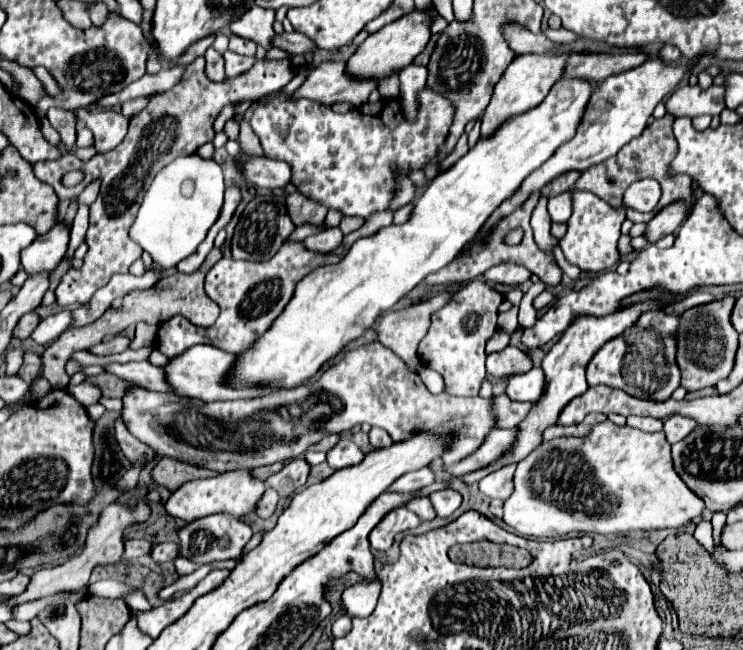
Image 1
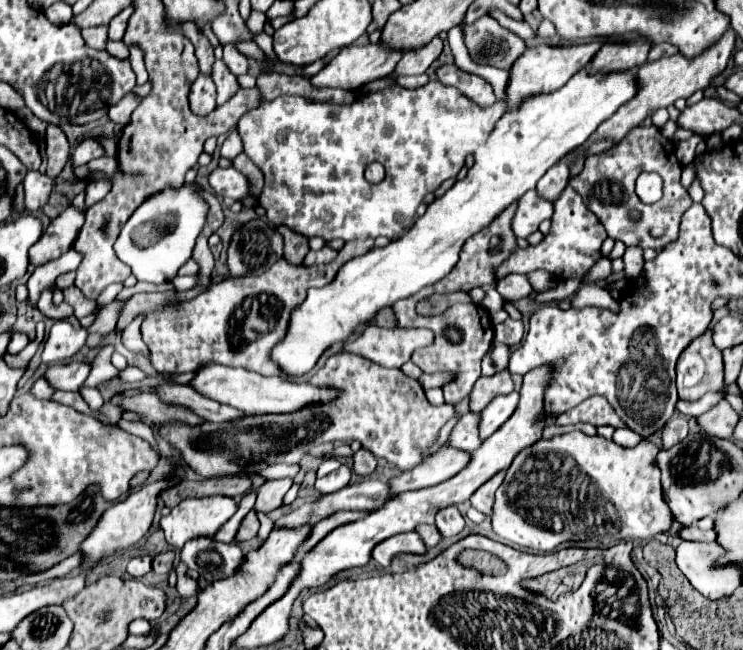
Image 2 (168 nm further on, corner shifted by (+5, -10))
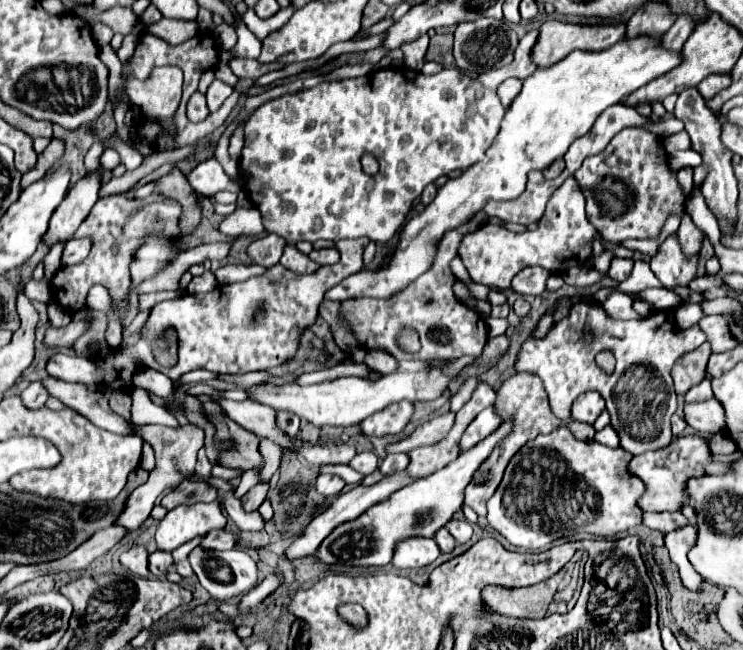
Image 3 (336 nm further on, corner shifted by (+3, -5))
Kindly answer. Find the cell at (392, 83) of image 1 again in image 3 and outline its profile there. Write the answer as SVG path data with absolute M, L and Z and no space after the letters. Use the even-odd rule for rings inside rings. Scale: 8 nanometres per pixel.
M423 35L421 39L405 45L405 49L401 49L405 55L405 67L413 71L421 71L421 67L425 65L427 47L429 47L429 35Z

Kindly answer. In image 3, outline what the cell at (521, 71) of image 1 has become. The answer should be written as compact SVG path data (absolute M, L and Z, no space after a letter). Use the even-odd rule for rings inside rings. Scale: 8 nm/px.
M545 21L539 29L539 37L537 43L531 49L531 61L543 69L543 67L551 67L555 63L559 63L561 59L565 59L571 51L581 49L581 51L605 51L611 45L615 45L625 33L625 25L569 25L569 23L561 23L561 21Z

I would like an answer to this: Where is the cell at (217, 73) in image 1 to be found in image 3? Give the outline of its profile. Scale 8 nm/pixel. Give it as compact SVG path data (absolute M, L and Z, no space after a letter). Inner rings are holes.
M195 91L187 103L187 117L191 121L201 121L209 115L209 109L207 109L207 101L205 101L205 95Z

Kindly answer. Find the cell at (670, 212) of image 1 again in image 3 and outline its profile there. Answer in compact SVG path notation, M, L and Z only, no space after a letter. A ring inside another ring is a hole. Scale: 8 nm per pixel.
M613 259L611 267L609 267L609 277L613 277L615 281L623 281L631 275L633 271L633 259Z

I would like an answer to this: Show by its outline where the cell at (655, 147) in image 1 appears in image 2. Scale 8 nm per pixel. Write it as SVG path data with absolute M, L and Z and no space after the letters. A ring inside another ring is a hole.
M637 126L609 152L587 158L581 174L571 178L569 184L605 226L607 236L625 242L625 246L661 250L679 236L681 216L693 204L687 190L681 186L681 164L675 156L675 144L663 138L655 126ZM643 170L657 172L663 178L663 198L655 204L643 204L635 194L635 180ZM633 210L641 214L639 222L631 222L629 214Z

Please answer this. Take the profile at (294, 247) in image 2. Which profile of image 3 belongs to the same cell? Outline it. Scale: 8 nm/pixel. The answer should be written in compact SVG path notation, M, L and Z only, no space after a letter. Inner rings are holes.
M285 245L283 249L283 257L279 261L283 267L291 269L293 273L313 273L319 269L319 265L315 261L311 261L305 253L301 253L295 245Z

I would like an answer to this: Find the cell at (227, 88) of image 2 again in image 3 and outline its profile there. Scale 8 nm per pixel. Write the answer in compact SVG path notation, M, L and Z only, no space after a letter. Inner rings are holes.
M215 79L215 81L209 85L209 89L207 89L207 105L209 105L209 109L211 109L211 111L217 111L231 93L233 93L233 87L231 87L231 85L227 85L227 83L221 81L221 79Z

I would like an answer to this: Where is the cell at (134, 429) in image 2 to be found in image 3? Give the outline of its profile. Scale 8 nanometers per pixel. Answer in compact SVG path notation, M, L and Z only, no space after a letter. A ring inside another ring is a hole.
M151 443L143 445L143 457L141 457L141 467L147 471L153 471L155 467L155 451L151 447Z

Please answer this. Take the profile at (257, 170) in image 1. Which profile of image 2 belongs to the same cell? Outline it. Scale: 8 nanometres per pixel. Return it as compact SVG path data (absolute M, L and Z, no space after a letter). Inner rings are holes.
M215 168L209 176L209 186L215 190L215 194L229 198L229 200L241 200L249 196L249 182L247 178L237 172L235 168Z

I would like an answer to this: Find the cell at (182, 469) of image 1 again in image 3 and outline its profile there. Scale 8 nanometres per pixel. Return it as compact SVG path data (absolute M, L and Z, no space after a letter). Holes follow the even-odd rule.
M183 481L177 489L169 491L163 499L161 505L165 509L173 509L177 505L193 505L197 501L213 501L219 497L219 491L211 487L209 483L203 481Z

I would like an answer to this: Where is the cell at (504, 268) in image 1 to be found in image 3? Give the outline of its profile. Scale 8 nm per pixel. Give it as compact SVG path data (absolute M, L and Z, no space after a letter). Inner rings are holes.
M525 267L511 281L511 289L521 295L539 295L545 291L545 281L549 273L541 267Z

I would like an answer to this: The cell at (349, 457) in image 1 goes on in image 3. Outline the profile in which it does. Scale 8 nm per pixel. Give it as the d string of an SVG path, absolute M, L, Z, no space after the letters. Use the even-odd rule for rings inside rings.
M319 475L317 477L317 491L325 497L331 497L331 495L339 495L341 489L345 487L345 481L339 477L339 475Z

